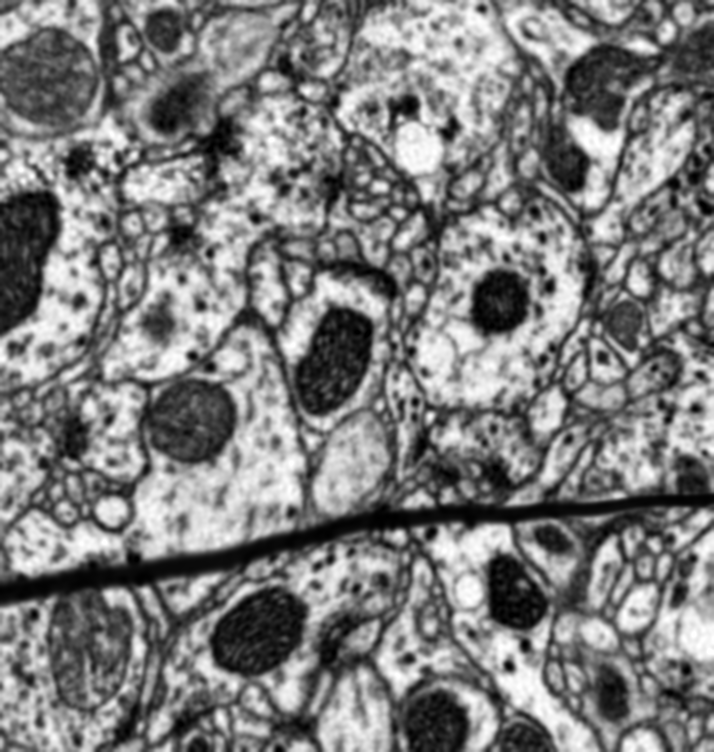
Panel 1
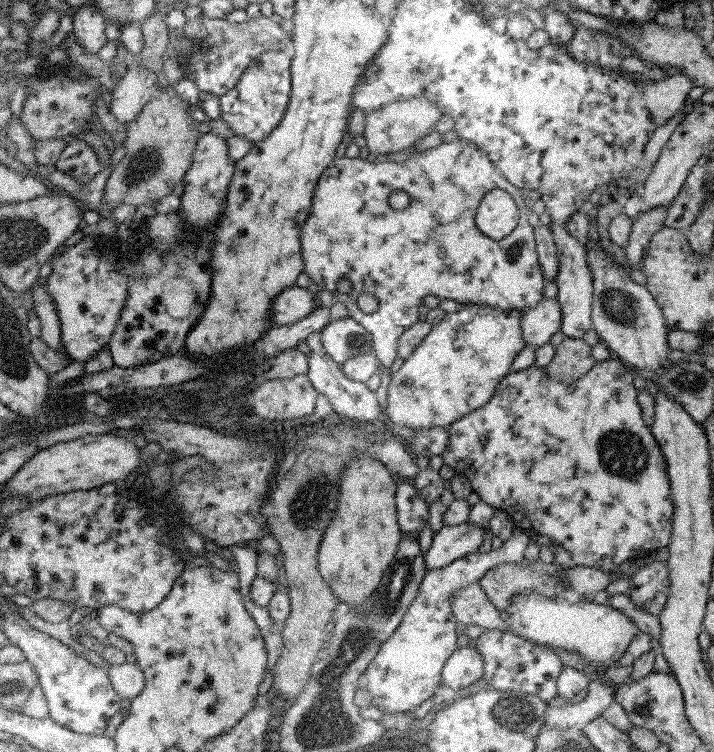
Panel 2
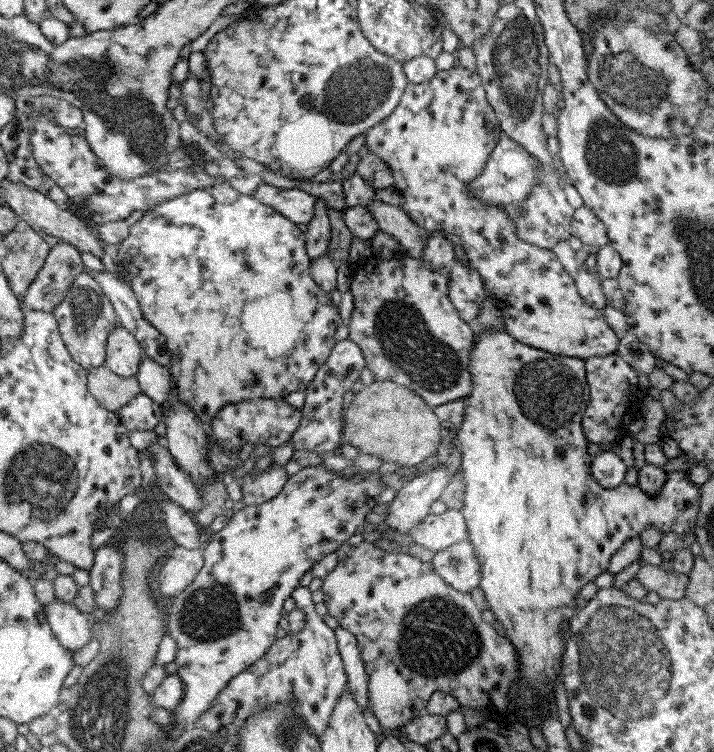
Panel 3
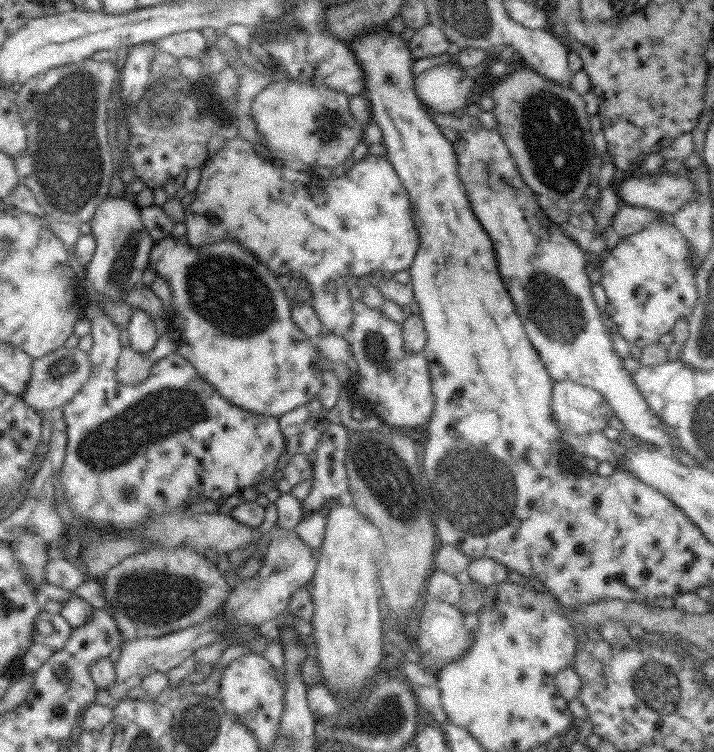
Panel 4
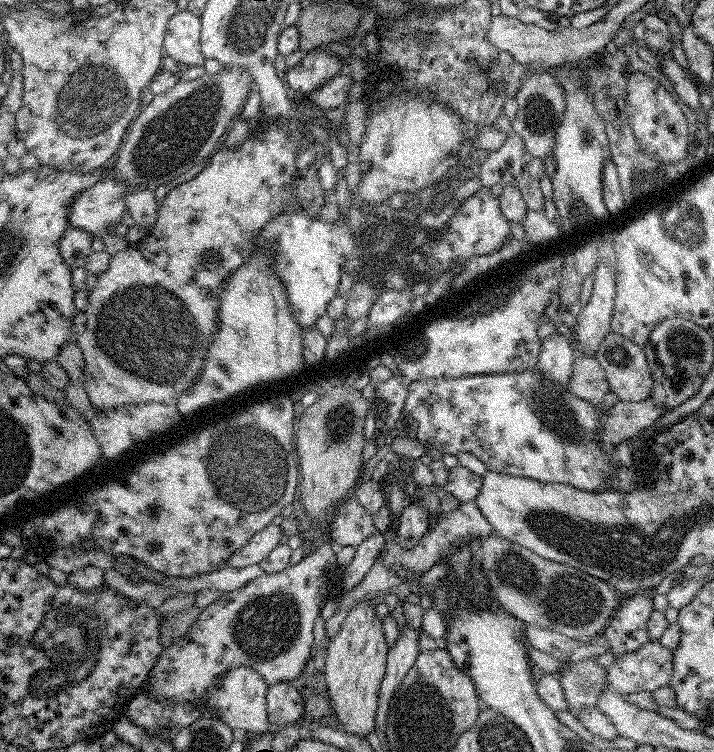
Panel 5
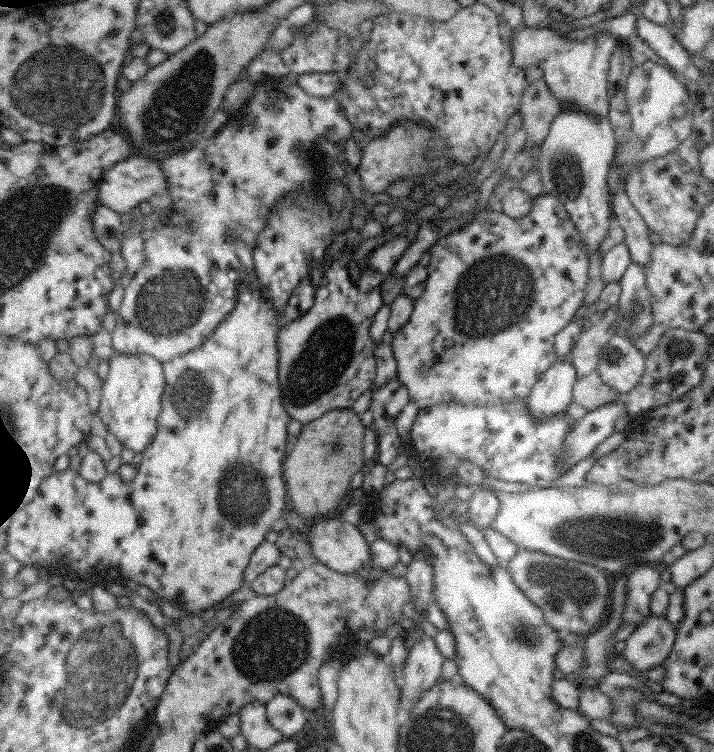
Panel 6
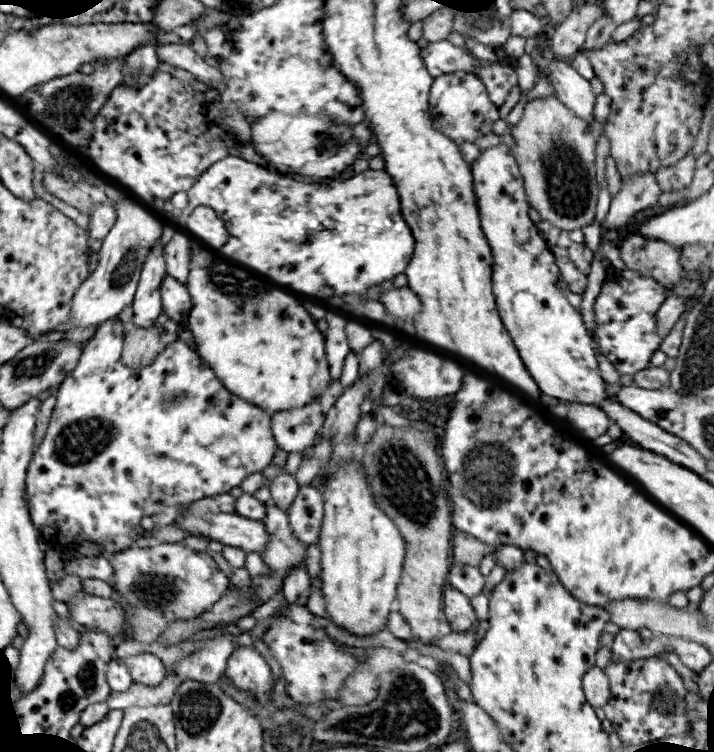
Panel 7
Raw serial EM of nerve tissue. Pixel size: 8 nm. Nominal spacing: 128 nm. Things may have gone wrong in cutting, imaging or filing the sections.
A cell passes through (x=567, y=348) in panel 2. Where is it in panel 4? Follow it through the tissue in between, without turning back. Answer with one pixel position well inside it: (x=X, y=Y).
(x=130, y=369)

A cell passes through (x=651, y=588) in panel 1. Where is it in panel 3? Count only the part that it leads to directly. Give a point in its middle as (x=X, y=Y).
(x=67, y=626)

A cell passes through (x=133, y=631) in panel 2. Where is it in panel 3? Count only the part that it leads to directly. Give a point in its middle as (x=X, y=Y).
(x=422, y=730)

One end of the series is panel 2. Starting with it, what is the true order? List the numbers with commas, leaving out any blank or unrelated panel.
2, 7, 4, 5, 6, 1, 3

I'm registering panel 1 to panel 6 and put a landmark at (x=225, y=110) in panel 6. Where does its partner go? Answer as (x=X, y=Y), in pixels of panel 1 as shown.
(x=226, y=120)

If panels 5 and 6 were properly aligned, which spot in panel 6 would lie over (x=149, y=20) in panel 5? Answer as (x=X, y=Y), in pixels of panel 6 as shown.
(x=124, y=5)

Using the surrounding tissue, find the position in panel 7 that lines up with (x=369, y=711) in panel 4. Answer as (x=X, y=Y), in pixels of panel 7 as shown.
(x=387, y=707)

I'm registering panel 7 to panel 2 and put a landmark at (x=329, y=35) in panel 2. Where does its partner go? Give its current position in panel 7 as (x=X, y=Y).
(x=392, y=56)

